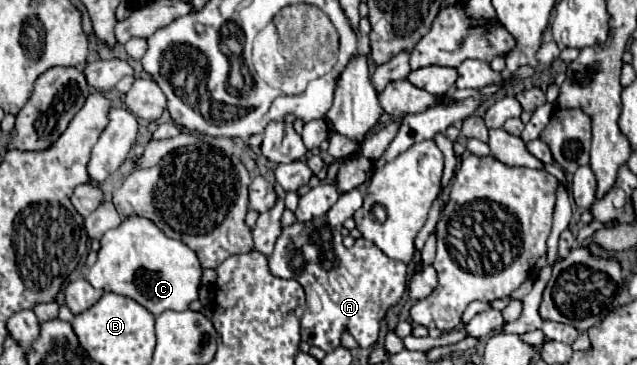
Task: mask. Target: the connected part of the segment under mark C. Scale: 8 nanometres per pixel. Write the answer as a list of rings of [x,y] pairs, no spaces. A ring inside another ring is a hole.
[[[131,216],[123,220],[123,226],[109,230],[101,238],[97,262],[87,270],[85,278],[93,288],[127,296],[145,306],[153,316],[159,316],[165,310],[187,310],[197,300],[201,264],[189,246],[167,238],[151,220]]]

